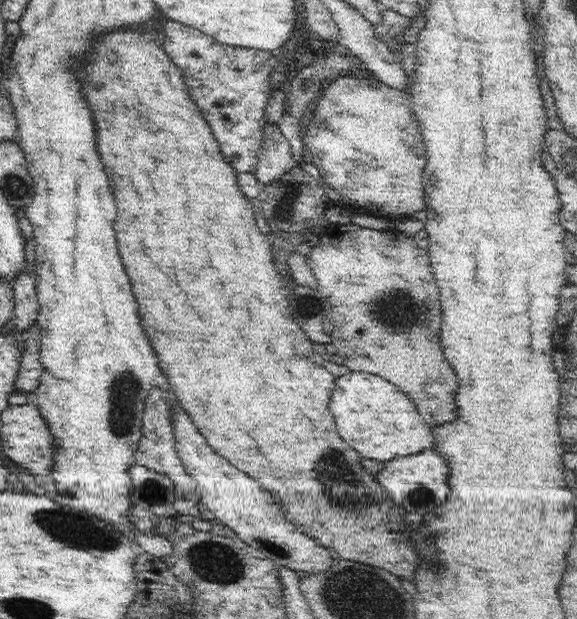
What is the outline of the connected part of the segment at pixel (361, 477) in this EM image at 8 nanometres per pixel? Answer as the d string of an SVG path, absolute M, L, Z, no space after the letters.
M149 26L134 30L134 34L132 32L108 34L104 36L104 42L106 46L98 44L99 48L102 48L102 54L98 52L98 66L90 66L90 70L86 70L86 96L90 94L88 100L96 114L98 132L100 132L98 150L102 152L102 158L106 162L106 172L110 174L110 186L112 186L114 200L118 206L118 218L114 222L118 254L134 286L132 288L134 300L138 304L138 312L142 314L140 326L152 344L160 372L168 376L170 390L178 396L178 402L188 412L194 427L216 451L216 454L226 458L237 470L242 470L250 478L258 480L264 490L274 496L273 501L294 526L302 529L312 539L316 539L323 548L336 552L341 560L390 572L392 576L404 582L416 582L422 554L416 548L416 542L412 540L412 528L408 526L408 511L402 503L390 497L388 489L380 483L378 476L371 474L362 466L360 454L352 446L348 446L334 430L334 420L330 418L328 402L330 402L330 396L334 390L332 384L336 378L332 378L333 374L328 374L326 368L322 368L325 359L320 358L314 344L290 316L288 300L284 296L284 284L270 260L270 248L266 242L267 235L260 234L254 222L255 213L252 214L252 202L240 194L236 186L237 174L235 171L232 172L233 168L218 154L218 146L214 142L215 138L212 138L210 127L206 128L207 125L199 117L198 109L195 108L195 104L183 88L182 77L179 76L178 69L164 55L160 32L152 31Z

